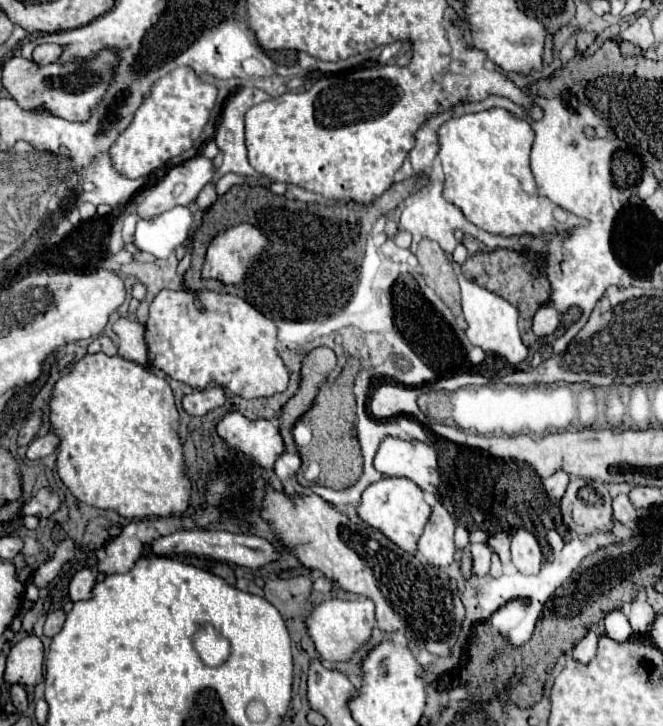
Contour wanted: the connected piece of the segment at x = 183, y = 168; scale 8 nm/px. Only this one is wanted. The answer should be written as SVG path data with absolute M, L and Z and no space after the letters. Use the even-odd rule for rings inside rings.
M195 155L195 157L191 157L191 159L187 159L187 161L179 163L179 165L173 165L159 185L155 185L153 189L143 191L143 193L139 195L139 199L137 199L137 211L131 213L131 215L127 215L125 221L123 221L123 241L125 241L125 243L133 243L133 233L135 233L135 223L137 223L137 219L151 219L151 217L155 217L157 213L167 211L167 209L171 209L171 207L175 207L175 205L189 205L189 203L193 203L193 201L197 199L199 191L201 191L207 183L213 181L215 173L217 173L217 169L215 169L215 165L213 165L213 159L207 159L207 157L203 157L203 155Z

